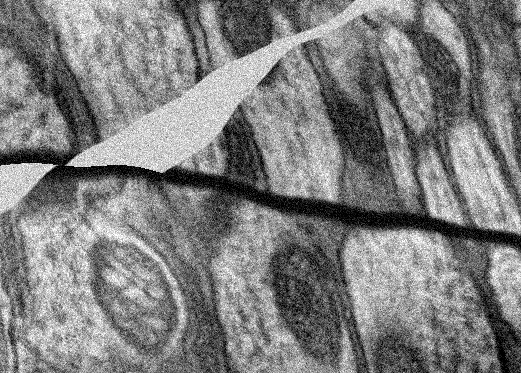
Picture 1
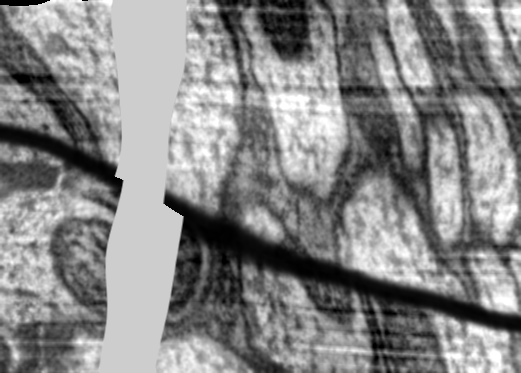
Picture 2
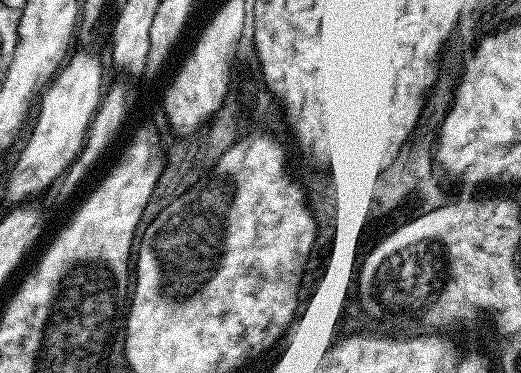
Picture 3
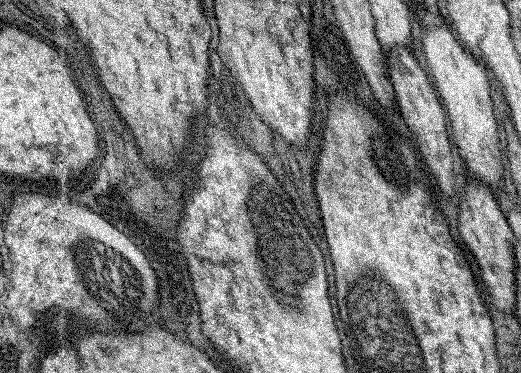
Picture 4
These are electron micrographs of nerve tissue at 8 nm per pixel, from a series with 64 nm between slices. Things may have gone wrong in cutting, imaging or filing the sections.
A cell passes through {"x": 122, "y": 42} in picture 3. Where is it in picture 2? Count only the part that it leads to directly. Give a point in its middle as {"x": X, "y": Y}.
{"x": 416, "y": 66}

